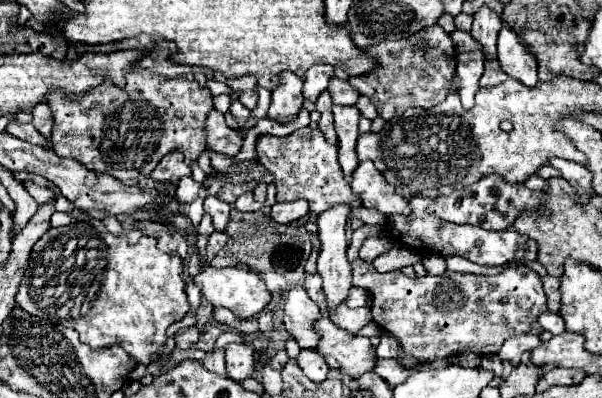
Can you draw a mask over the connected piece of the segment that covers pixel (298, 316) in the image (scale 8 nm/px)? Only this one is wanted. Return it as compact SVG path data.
M294 286L284 294L284 324L300 348L314 348L318 344L318 334L312 330L314 318L320 318L320 310L304 286Z

